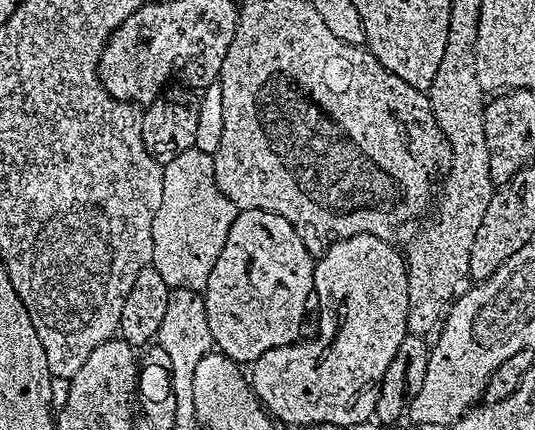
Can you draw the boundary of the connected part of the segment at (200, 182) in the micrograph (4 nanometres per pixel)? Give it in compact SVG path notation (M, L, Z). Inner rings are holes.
M195 147L188 149L168 161L164 170L163 203L159 203L151 227L151 264L163 275L163 283L167 283L170 290L187 288L201 293L207 287L211 267L215 267L215 259L219 259L219 251L223 251L223 243L227 243L231 223L239 210L215 183L211 153Z

